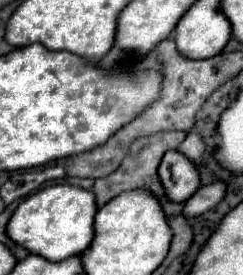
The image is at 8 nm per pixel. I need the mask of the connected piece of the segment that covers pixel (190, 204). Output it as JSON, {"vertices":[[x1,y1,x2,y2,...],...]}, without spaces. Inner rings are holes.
{"vertices":[[222,180,202,186,196,190,196,194,192,198,186,200,184,214,186,216,200,216,200,214,212,210,224,196,226,196,226,182,222,182]]}

